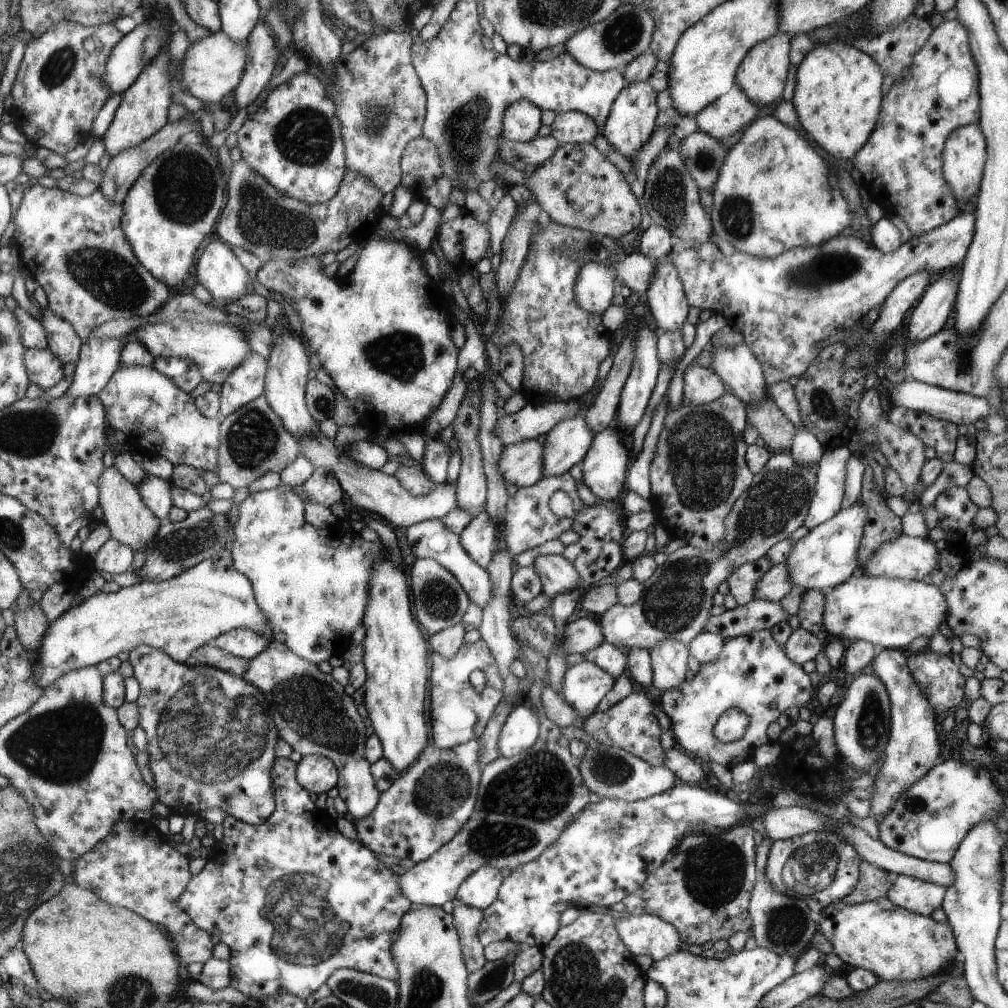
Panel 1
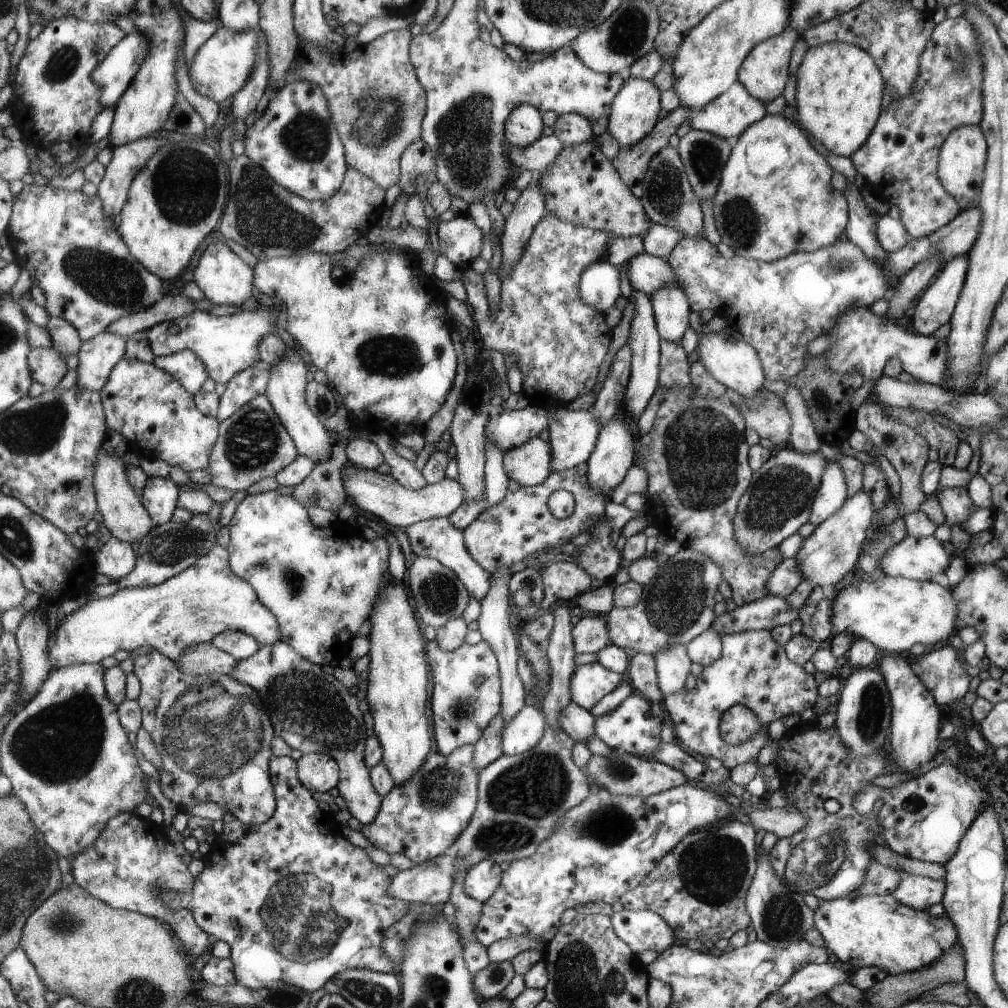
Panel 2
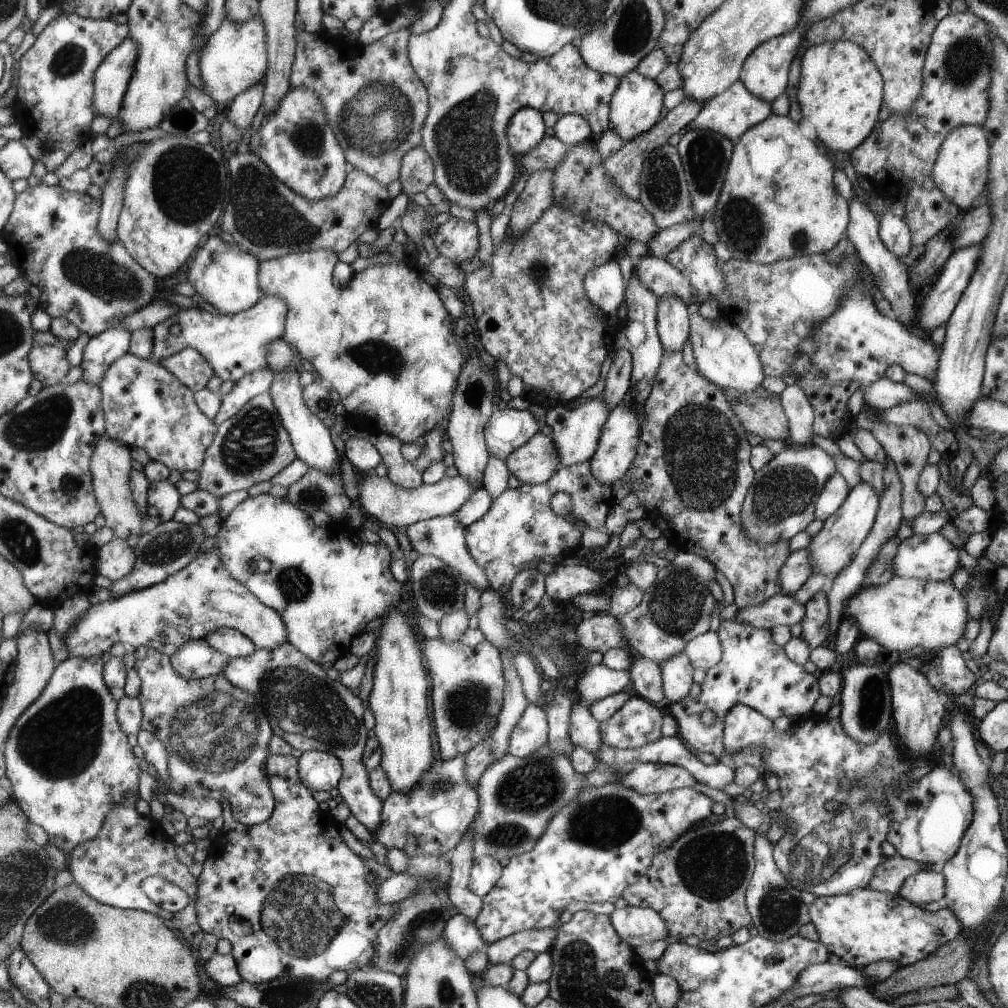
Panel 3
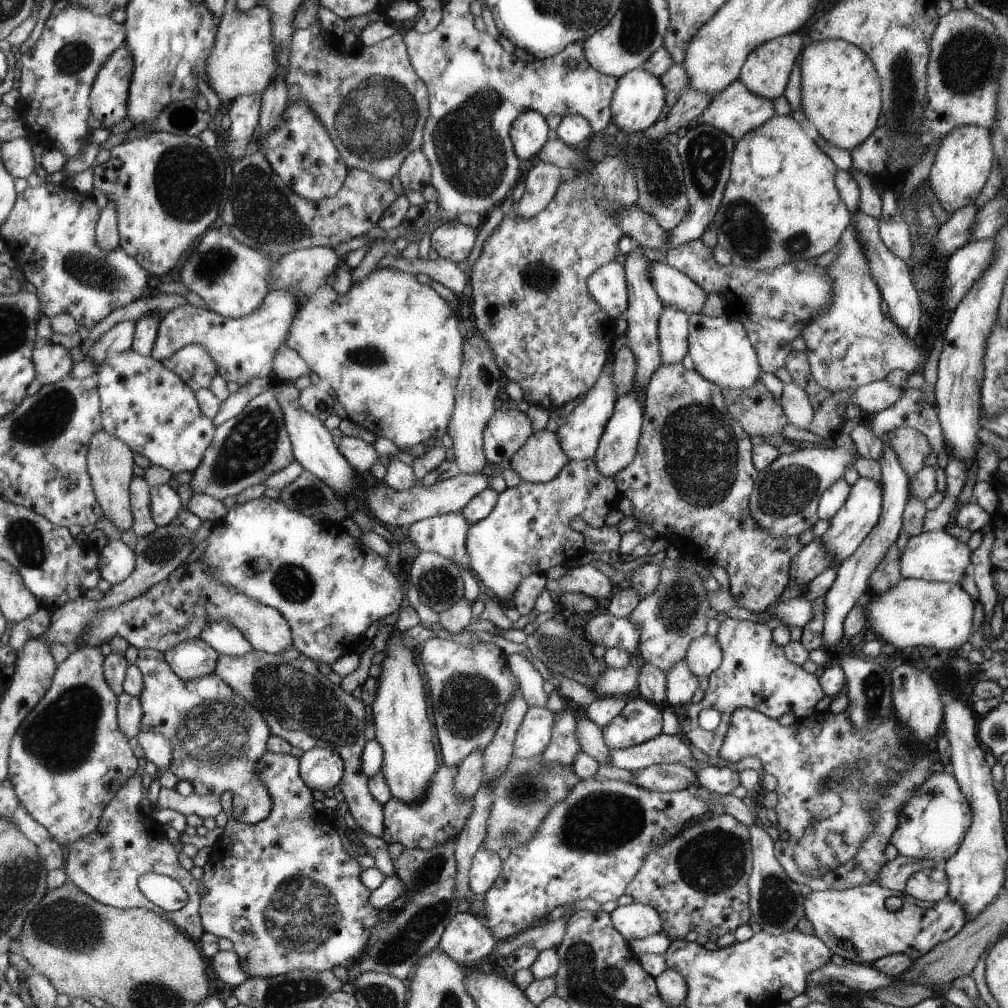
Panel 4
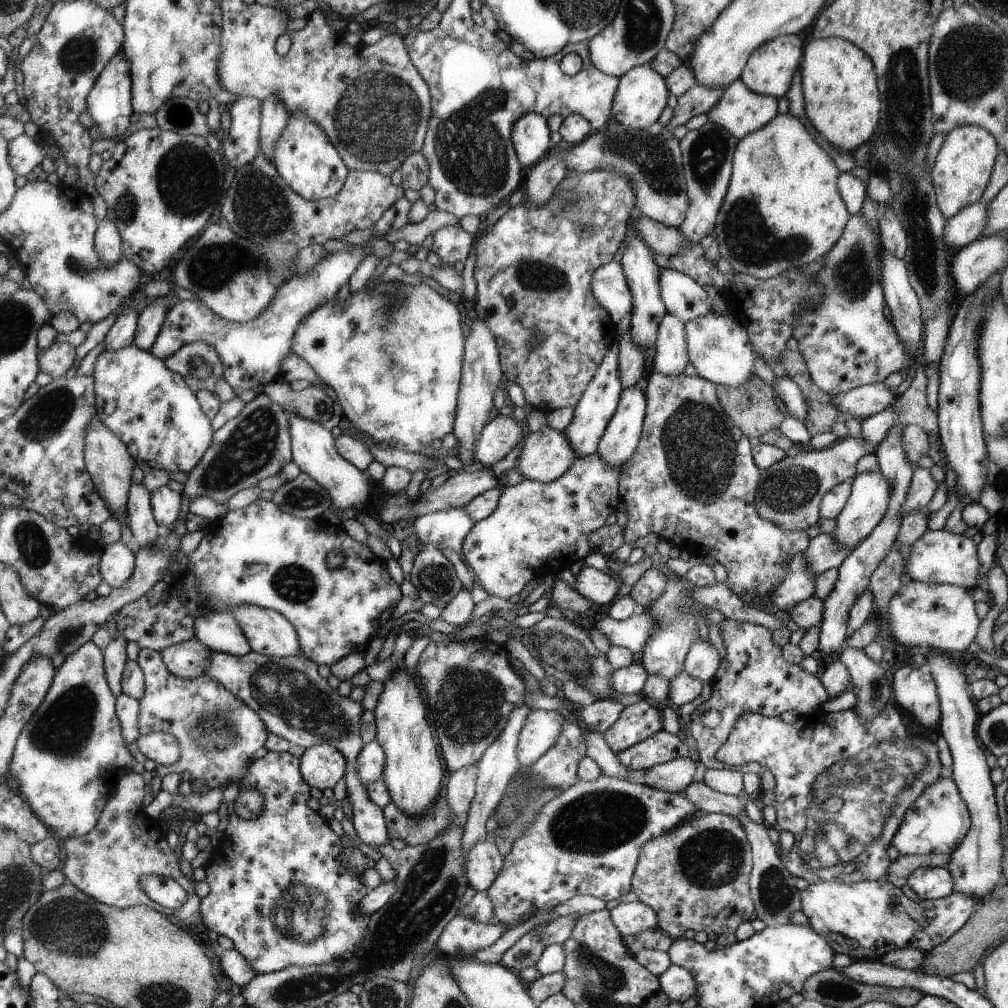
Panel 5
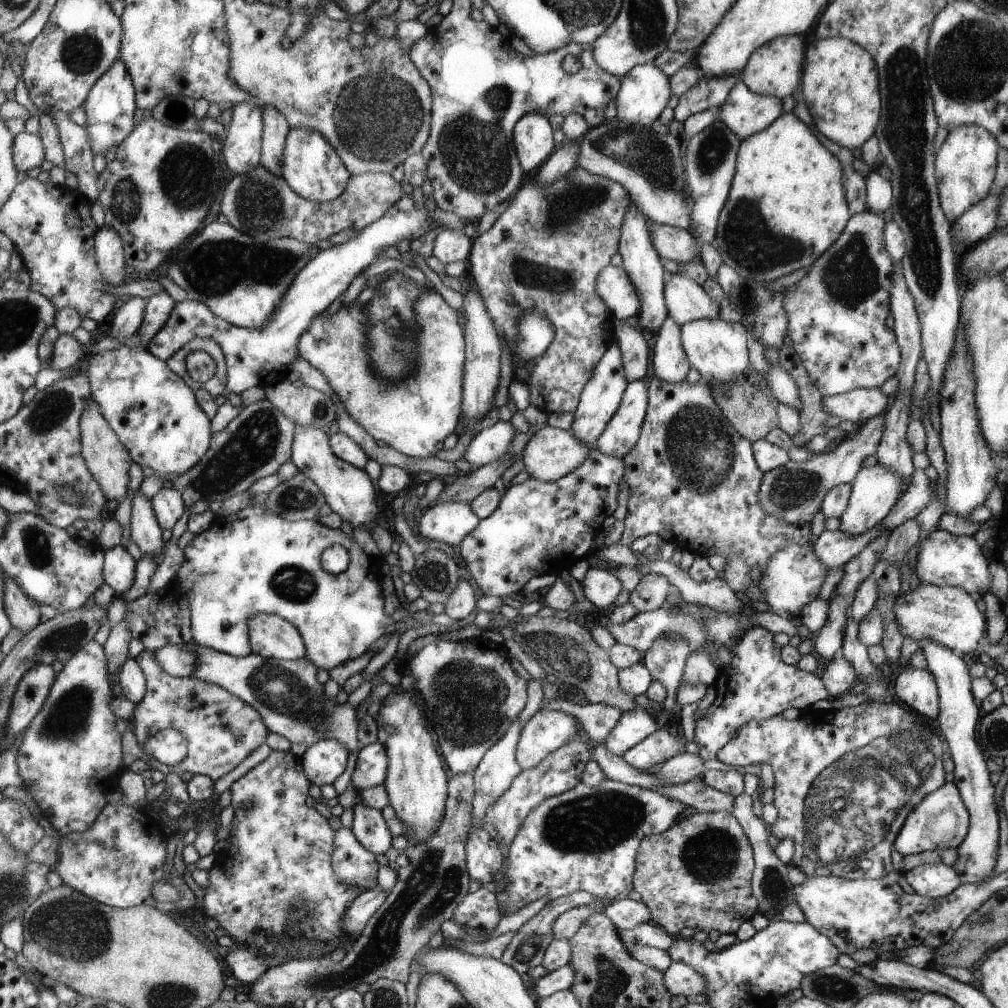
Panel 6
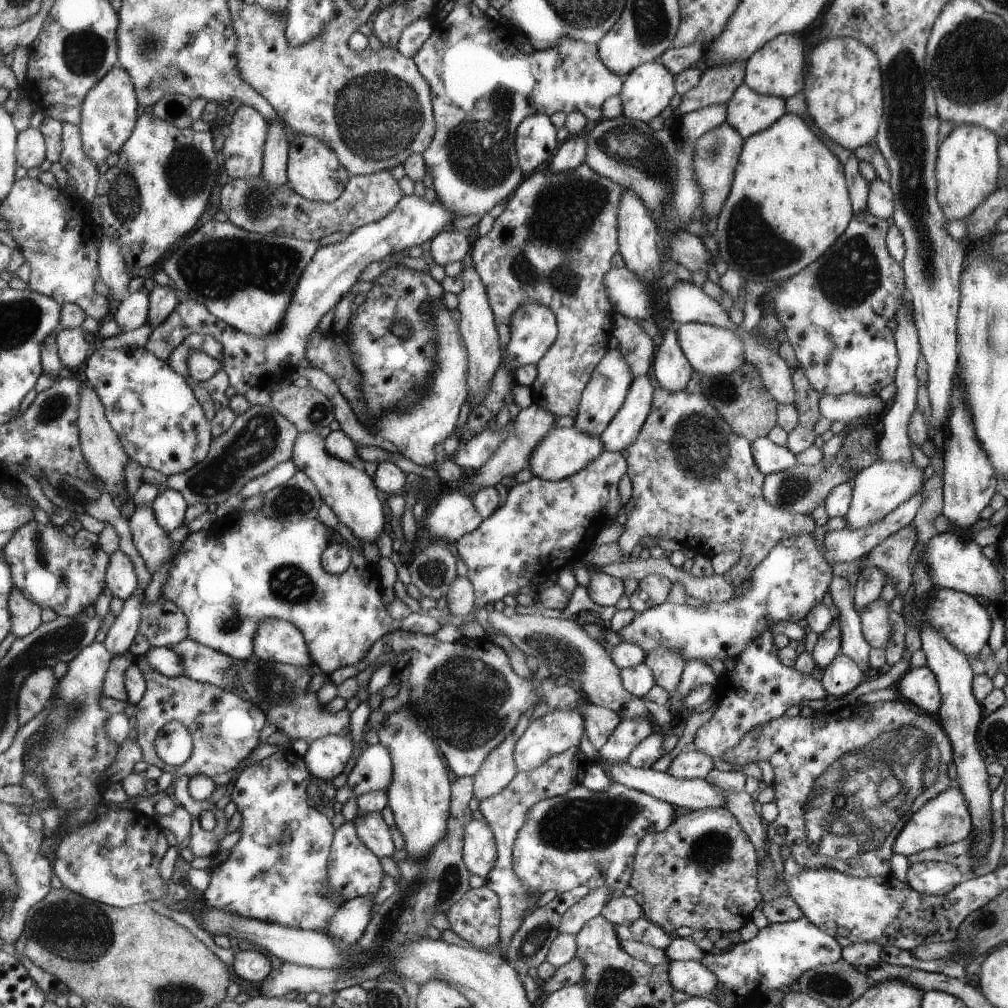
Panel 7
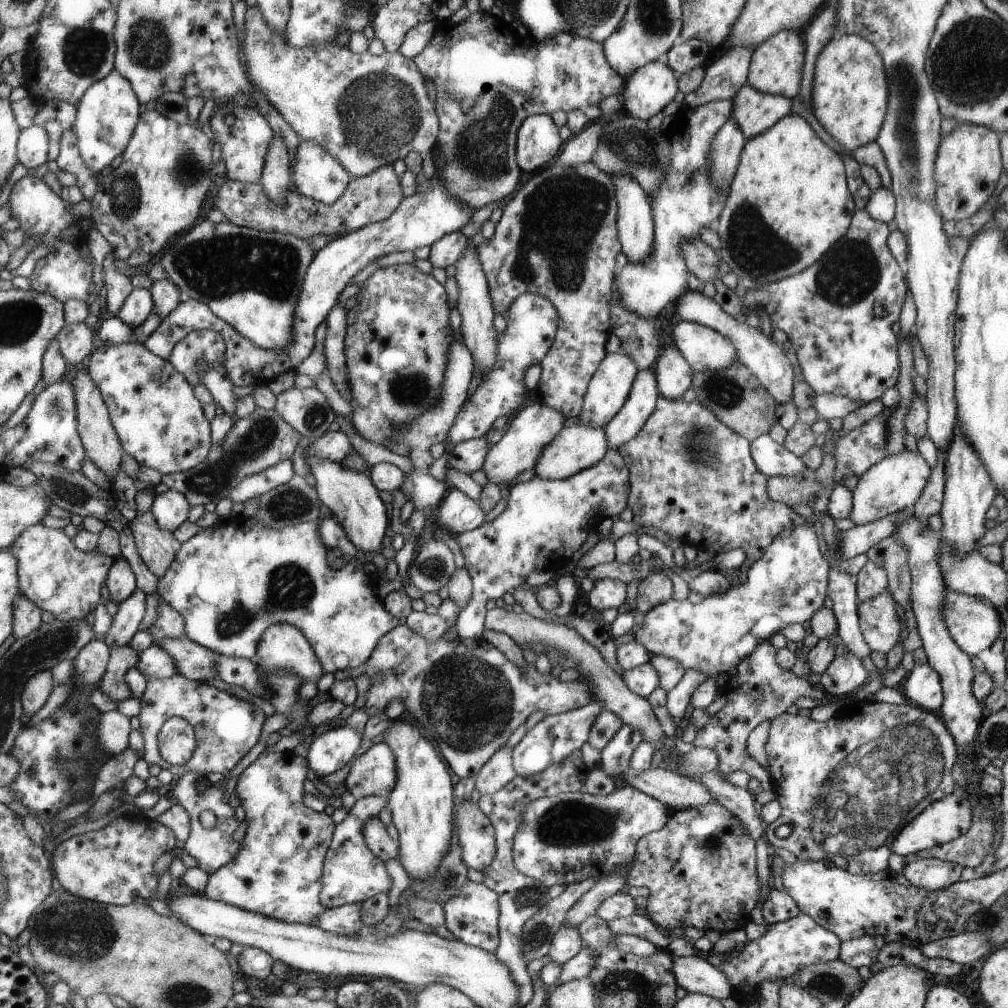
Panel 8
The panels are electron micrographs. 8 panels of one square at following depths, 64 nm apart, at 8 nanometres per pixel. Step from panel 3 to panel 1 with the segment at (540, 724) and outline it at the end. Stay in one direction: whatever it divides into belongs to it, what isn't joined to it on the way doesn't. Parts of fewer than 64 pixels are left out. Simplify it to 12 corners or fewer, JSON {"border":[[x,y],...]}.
{"border":[[527,703],[500,728],[498,752],[510,758],[538,740],[541,720]]}

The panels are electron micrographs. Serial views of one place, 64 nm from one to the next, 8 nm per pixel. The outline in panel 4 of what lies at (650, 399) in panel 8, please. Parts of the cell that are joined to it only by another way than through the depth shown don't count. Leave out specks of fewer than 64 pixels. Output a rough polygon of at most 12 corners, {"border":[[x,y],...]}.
{"border":[[641,394],[617,398],[594,456],[614,478],[635,460],[643,432]]}

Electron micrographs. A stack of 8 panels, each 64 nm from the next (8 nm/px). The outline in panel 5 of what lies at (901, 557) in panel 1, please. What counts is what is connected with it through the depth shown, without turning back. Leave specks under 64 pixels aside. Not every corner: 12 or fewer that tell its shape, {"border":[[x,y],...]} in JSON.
{"border":[[927,530],[910,544],[916,581],[977,586],[972,538]]}

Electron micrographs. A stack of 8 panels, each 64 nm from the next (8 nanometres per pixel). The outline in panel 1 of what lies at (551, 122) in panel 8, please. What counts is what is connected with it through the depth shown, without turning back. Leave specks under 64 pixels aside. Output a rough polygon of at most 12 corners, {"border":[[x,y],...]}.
{"border":[[520,100],[508,106],[502,137],[528,142],[543,125],[543,111]]}

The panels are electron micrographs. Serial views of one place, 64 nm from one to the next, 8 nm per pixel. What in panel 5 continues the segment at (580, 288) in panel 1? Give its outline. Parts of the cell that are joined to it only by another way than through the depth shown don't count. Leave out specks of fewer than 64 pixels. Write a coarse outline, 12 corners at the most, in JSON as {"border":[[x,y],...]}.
{"border":[[622,263],[595,271],[592,292],[618,323],[632,312]]}

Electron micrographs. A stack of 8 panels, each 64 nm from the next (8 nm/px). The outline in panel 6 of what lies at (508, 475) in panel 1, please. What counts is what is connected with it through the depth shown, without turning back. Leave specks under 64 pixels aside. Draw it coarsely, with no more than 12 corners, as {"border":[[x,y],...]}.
{"border":[[546,424],[523,450],[530,477],[556,481],[592,450]]}

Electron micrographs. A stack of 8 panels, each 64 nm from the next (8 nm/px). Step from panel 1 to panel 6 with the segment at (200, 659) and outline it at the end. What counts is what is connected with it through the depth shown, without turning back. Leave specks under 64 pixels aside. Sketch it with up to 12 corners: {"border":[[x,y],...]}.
{"border":[[166,645],[156,662],[174,677],[192,677],[196,652]]}

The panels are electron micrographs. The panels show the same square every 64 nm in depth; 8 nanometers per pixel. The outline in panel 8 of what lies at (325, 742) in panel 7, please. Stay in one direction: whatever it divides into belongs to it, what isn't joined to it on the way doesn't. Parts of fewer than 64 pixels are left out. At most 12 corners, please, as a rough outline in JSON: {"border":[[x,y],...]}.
{"border":[[343,726],[317,735],[307,751],[314,774],[330,776],[362,746]]}

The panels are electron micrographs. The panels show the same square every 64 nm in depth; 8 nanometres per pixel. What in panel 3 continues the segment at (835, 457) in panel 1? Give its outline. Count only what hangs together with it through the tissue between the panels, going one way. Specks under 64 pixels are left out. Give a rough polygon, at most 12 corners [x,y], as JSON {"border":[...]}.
{"border":[[840,472],[824,484],[814,508],[815,520],[830,518],[851,488]]}

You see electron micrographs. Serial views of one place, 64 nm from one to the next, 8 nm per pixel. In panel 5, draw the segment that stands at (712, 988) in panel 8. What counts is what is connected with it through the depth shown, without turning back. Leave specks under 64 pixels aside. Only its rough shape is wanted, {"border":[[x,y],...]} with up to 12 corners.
{"border":[[671,964],[660,988],[673,1001],[690,1004],[696,982]]}

